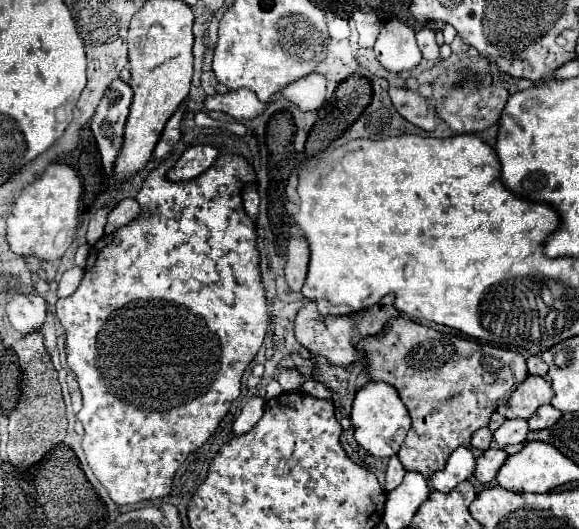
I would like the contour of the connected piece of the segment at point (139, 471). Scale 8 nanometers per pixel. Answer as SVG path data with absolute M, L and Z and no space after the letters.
M221 150L219 160L209 170L205 170L203 176L191 178L187 182L171 182L167 178L167 172L175 166L175 158L177 156L169 156L165 162L161 162L155 170L147 174L135 198L141 206L139 218L135 218L135 222L121 226L113 234L105 234L97 244L91 246L87 266L85 266L85 276L79 288L71 296L59 298L55 304L55 316L61 322L67 336L67 342L65 342L67 364L75 372L77 382L81 386L81 394L83 394L83 408L77 414L77 420L85 428L83 450L93 474L107 488L109 498L119 506L133 506L147 500L159 500L171 492L171 480L177 468L187 460L189 454L193 454L197 448L201 448L209 440L209 436L217 430L221 418L229 412L231 402L239 396L241 376L247 364L253 362L255 354L259 352L263 344L267 318L269 318L267 300L263 296L263 284L259 274L257 230L255 230L255 224L243 212L243 204L241 204L241 186L257 180L255 170L249 166L245 158Z

